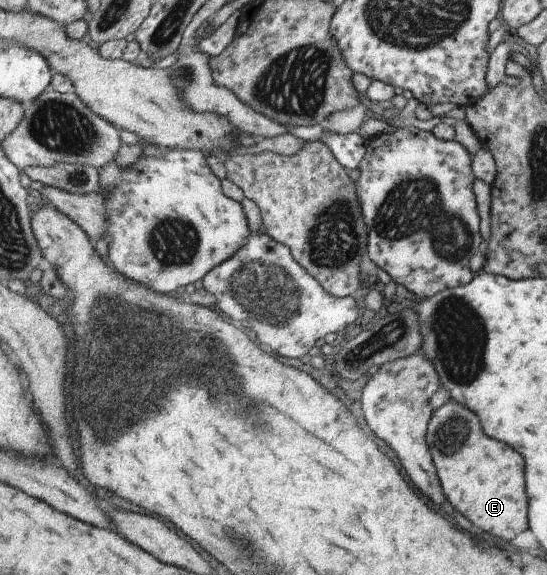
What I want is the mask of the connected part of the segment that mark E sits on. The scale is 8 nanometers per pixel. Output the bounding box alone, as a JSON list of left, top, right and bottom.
[425,399,527,539]

